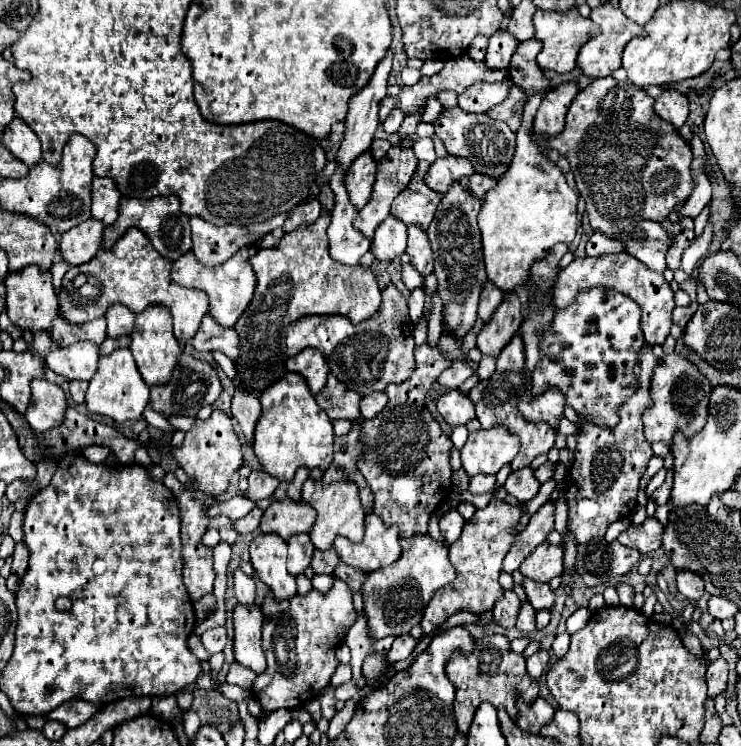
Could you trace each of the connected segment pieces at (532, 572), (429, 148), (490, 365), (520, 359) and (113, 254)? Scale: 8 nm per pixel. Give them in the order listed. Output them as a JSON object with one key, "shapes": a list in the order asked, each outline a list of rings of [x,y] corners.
{"shapes":[[[[543,541],[519,567],[519,571],[533,581],[549,583],[553,577],[563,575],[563,547]]],[[[417,139],[417,143],[415,143],[413,151],[415,151],[417,159],[421,159],[421,161],[427,161],[429,165],[433,163],[433,159],[437,159],[437,155],[435,155],[435,149],[433,149],[433,141],[431,141],[431,139]]],[[[483,357],[475,373],[477,373],[479,381],[487,381],[487,379],[491,379],[493,371],[495,371],[495,359],[489,359],[489,357]]],[[[515,335],[513,343],[509,343],[509,347],[505,347],[505,351],[501,351],[499,359],[497,359],[497,371],[499,373],[525,373],[525,351],[523,351],[523,337]]],[[[133,227],[115,243],[111,251],[101,249],[97,257],[89,263],[69,267],[69,271],[63,275],[61,289],[57,293],[59,313],[67,323],[81,325],[103,317],[105,311],[115,303],[129,307],[133,313],[141,313],[149,305],[165,305],[173,317],[175,337],[181,341],[193,339],[201,319],[207,315],[209,299],[205,299],[205,295],[201,295],[199,291],[177,287],[169,279],[169,271],[171,263],[165,261],[153,249],[149,239]]]]}

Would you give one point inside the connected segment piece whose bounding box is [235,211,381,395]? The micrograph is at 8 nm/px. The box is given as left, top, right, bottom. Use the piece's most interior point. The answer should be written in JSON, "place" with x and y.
{"place":[296,278]}

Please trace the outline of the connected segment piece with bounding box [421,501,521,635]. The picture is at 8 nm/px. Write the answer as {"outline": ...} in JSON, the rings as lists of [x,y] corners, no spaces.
{"outline":[[[491,501],[485,509],[477,509],[473,519],[465,523],[459,541],[449,547],[449,559],[457,571],[457,577],[451,585],[441,587],[441,591],[437,591],[437,595],[433,595],[433,599],[429,601],[421,621],[425,635],[435,631],[443,621],[447,621],[457,611],[485,613],[491,611],[493,605],[503,597],[505,591],[499,585],[501,563],[515,539],[513,527],[517,525],[519,517],[521,517],[519,507],[511,507],[505,501]]]}

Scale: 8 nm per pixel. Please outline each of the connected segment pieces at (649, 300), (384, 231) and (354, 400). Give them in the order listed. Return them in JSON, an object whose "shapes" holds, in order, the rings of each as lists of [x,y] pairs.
{"shapes":[[[[627,253],[603,254],[597,257],[585,257],[585,259],[575,259],[571,265],[567,265],[563,271],[559,271],[555,285],[553,285],[553,305],[555,307],[565,307],[569,305],[577,291],[585,291],[589,287],[611,287],[621,291],[623,295],[629,295],[643,311],[641,317],[641,327],[645,333],[645,341],[655,347],[655,345],[663,345],[669,329],[673,325],[671,321],[671,313],[675,309],[675,301],[673,301],[673,291],[669,287],[669,283],[665,281],[665,277],[661,273],[649,271],[643,263],[631,257]]],[[[391,215],[377,227],[371,241],[371,253],[379,261],[393,261],[403,255],[407,245],[407,227]]],[[[333,373],[329,375],[329,381],[325,385],[325,391],[315,397],[319,407],[329,415],[329,419],[359,419],[359,401],[361,395],[355,391],[349,391],[339,379],[333,379]]]]}

